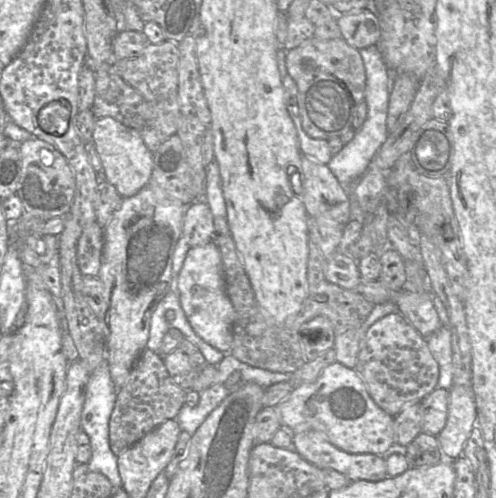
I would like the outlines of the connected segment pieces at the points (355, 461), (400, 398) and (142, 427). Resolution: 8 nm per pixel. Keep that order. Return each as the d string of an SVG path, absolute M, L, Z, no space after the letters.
M316 430L291 433L292 449L319 468L336 470L350 481L381 481L389 477L385 456L345 452Z
M390 313L369 327L361 341L354 369L377 406L393 417L408 404L421 401L433 391L439 377L438 364L426 339L401 313Z
M145 349L138 356L124 386L118 390L109 420L109 445L116 456L139 442L169 419L175 419L185 404L187 391L170 377L160 353Z

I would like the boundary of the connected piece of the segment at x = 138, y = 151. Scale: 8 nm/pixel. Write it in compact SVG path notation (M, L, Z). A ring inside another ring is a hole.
M99 118L95 121L92 146L101 159L105 180L112 184L123 198L134 196L148 185L153 171L153 153L146 147L137 131L114 118Z

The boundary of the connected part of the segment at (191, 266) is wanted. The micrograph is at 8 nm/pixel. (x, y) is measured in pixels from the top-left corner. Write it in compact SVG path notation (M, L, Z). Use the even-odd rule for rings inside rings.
M215 243L190 247L176 278L176 291L195 333L213 348L228 354L233 342L235 310L226 292L221 253Z

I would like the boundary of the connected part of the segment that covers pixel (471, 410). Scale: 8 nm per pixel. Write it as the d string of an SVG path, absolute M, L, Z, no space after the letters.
M452 385L447 421L437 435L445 459L455 461L462 456L465 443L476 424L477 409L472 387Z

